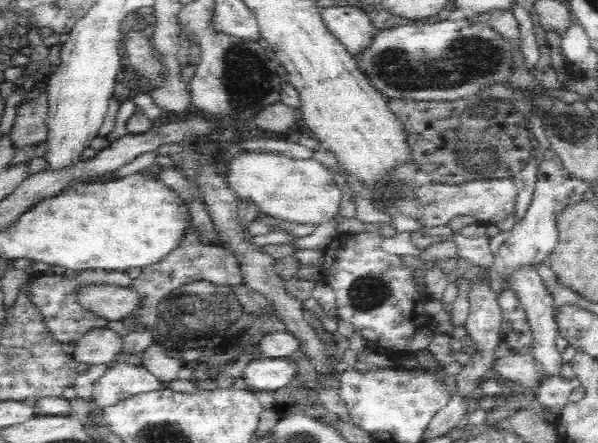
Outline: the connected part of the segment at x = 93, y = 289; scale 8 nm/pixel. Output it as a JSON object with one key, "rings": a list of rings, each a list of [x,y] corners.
{"rings":[[[86,284],[78,289],[78,303],[106,321],[122,321],[138,306],[138,295],[129,287]]]}

